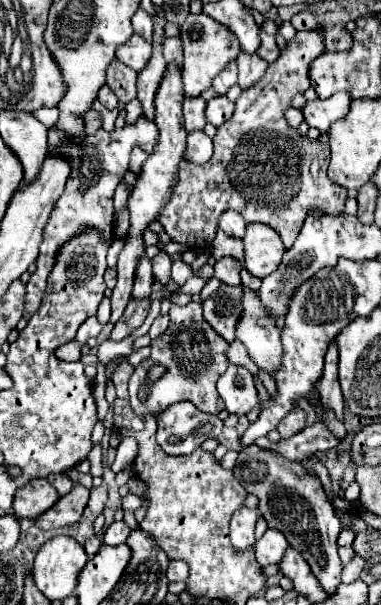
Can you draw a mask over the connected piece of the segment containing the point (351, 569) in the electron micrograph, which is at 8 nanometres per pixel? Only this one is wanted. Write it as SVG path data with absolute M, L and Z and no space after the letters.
M355 553L355 557L351 559L351 563L343 567L343 583L353 583L355 579L359 579L363 567L365 567L365 559Z

